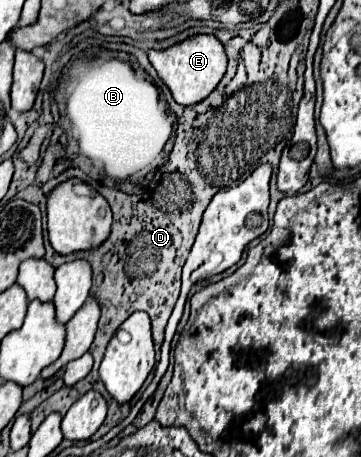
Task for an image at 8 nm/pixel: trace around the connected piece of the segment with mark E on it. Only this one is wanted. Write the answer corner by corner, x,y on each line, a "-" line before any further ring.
212,34
190,36
166,50
148,50
148,58
162,82
170,88
174,100
182,106
204,100
204,96
208,96
208,92
212,92
216,84
222,80
228,62
222,42

